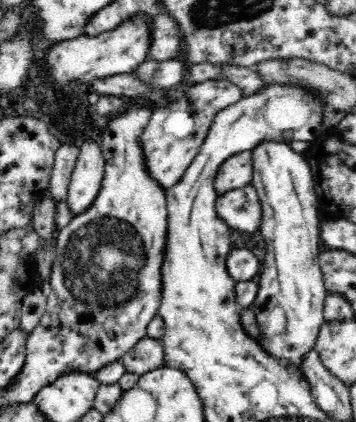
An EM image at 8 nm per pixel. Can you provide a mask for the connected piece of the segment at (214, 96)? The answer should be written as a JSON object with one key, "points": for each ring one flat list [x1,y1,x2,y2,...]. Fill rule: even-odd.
{"points":[[214,78,193,84,182,97,154,107,141,136,150,176,157,180,160,186,172,188,186,174,186,169,197,157,218,111,238,102,242,97,243,92,238,85,224,78]]}

